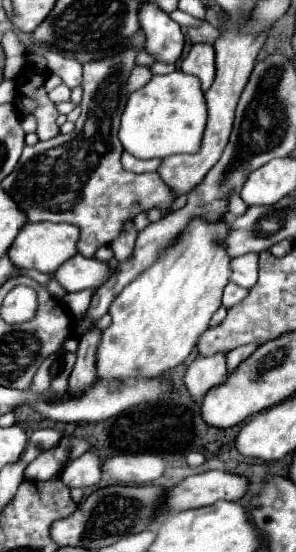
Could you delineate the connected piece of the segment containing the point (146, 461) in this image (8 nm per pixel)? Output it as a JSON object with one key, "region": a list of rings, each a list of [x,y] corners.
{"region":[[[119,453],[103,459],[103,475],[129,485],[145,485],[165,471],[165,461],[151,453]]]}

